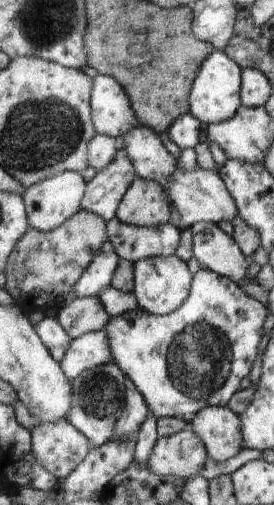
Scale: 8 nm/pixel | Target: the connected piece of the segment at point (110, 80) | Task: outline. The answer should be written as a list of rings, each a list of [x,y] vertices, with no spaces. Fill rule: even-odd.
[[[98,74],[93,81],[91,117],[97,133],[118,139],[140,126],[130,98],[116,78]]]

